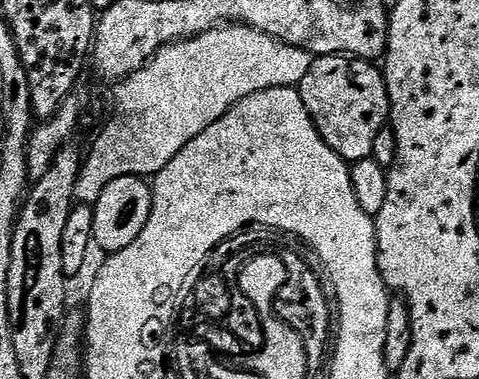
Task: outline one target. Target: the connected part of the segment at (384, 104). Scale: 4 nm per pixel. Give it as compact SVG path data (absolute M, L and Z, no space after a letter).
M324 54L312 61L305 80L297 87L317 132L348 164L371 157L373 144L377 144L377 136L391 117L387 80L384 71L375 66L362 58Z

